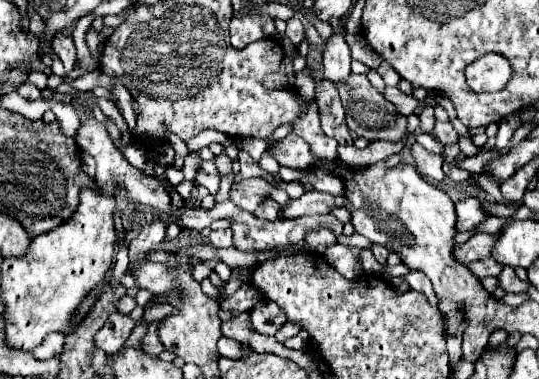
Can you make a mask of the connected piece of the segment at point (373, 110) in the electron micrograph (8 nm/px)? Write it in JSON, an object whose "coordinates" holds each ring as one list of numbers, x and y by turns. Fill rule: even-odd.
{"coordinates":[[353,74,347,76,347,80,343,84,335,84,343,108,345,108,345,116,347,116,347,126,357,134,363,136,367,140,401,140,405,130,407,130,407,118,397,114,395,106,391,102,387,102,367,80,365,74]]}

